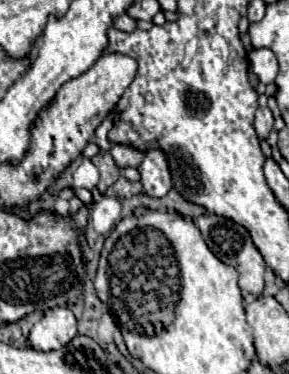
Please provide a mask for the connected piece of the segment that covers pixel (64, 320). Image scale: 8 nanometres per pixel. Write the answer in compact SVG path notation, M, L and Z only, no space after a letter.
M56 308L38 320L28 336L30 348L52 352L66 346L76 336L76 318L70 308Z

